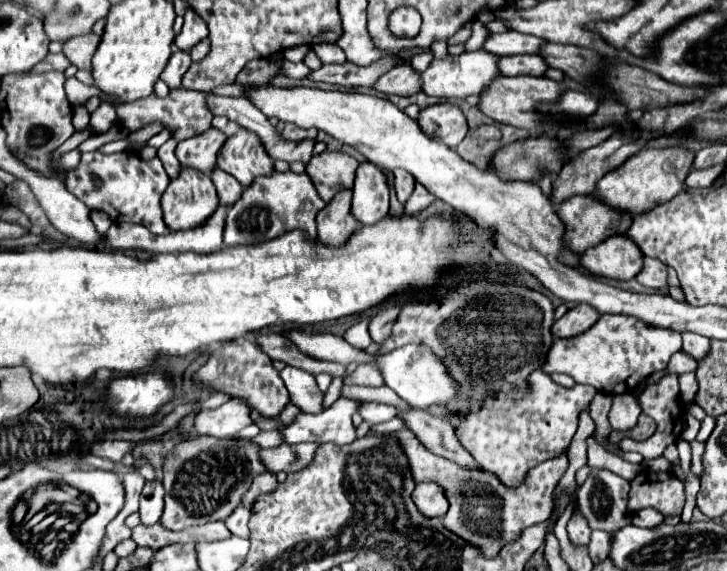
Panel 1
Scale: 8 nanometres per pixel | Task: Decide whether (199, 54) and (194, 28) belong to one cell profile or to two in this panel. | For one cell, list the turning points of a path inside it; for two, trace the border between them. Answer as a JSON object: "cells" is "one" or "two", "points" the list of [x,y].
{"cells":"two","points":[[189,52],[192,50],[192,47],[195,47],[198,43],[200,43],[200,41],[203,41],[204,39],[208,38]]}

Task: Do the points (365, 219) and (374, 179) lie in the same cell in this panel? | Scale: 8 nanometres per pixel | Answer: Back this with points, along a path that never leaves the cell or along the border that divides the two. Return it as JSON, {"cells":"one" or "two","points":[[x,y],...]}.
{"cells":"one","points":[[365,197]]}

